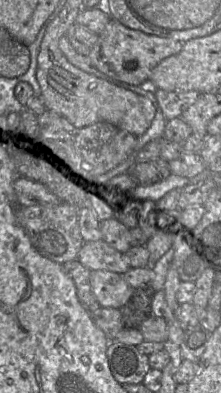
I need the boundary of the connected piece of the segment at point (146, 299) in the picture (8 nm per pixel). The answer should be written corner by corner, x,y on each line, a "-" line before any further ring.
148,285
132,288
127,302
119,309
122,326
127,329
138,329
152,315
154,289

